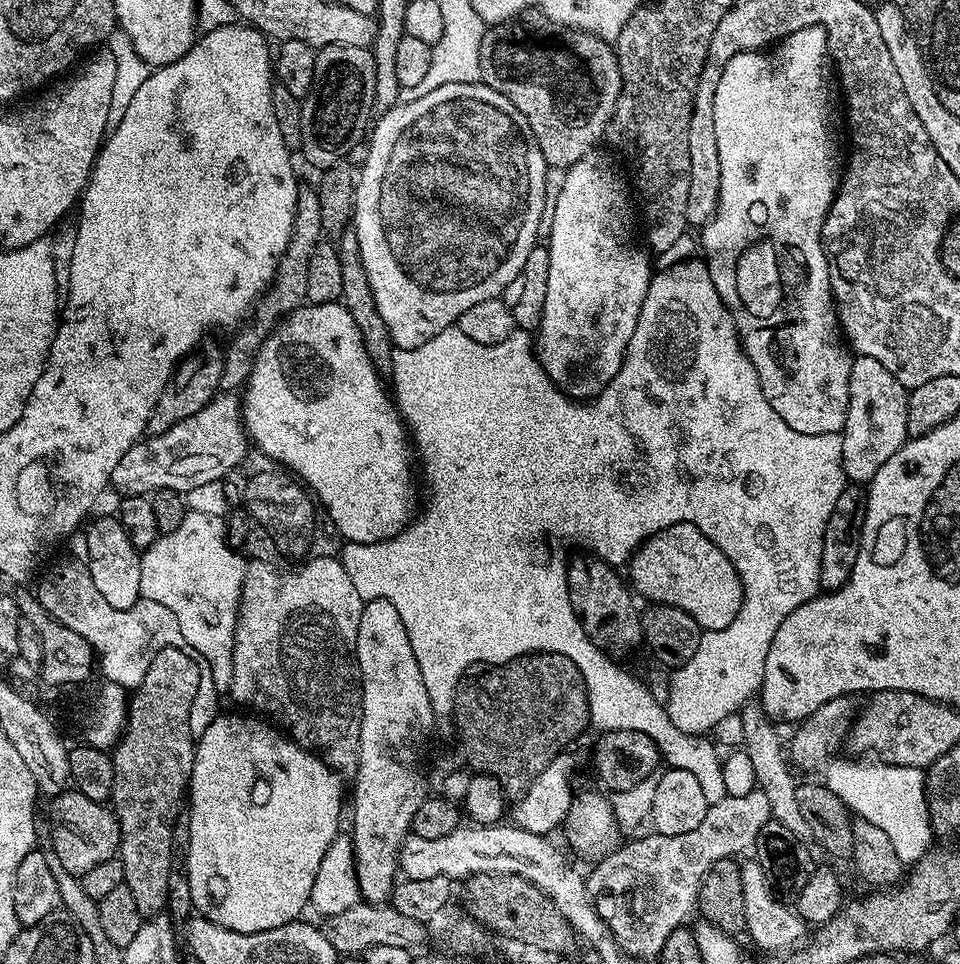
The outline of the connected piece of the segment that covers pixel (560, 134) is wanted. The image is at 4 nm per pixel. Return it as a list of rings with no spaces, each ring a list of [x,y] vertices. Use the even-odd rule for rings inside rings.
[[[529,10],[491,25],[482,38],[480,55],[480,78],[498,94],[510,98],[514,106],[530,122],[530,130],[542,150],[542,158],[549,169],[566,170],[578,162],[588,152],[597,147],[596,143],[604,140],[618,94],[622,90],[622,74],[618,66],[615,47],[609,41],[598,38],[589,32],[572,28],[568,24],[559,24],[546,14]]]

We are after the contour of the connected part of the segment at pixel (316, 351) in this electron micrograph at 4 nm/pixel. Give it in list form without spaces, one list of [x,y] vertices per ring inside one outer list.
[[[340,302],[305,303],[288,313],[262,342],[242,392],[242,419],[249,441],[277,460],[277,465],[295,473],[314,493],[341,537],[356,546],[378,546],[383,540],[395,540],[414,516],[414,448],[400,409],[380,383],[382,377],[370,362],[370,354],[366,354],[350,310]]]

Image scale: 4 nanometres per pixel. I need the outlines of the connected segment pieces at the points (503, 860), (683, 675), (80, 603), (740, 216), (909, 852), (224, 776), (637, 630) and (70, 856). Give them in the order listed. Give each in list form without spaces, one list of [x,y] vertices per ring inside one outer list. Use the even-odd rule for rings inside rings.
[[[510,822],[461,826],[446,838],[433,840],[409,835],[400,848],[398,868],[410,880],[445,876],[453,882],[460,882],[478,874],[510,874],[526,878],[526,882],[538,886],[542,894],[551,898],[554,906],[558,906],[562,918],[566,918],[566,922],[570,922],[570,926],[577,932],[580,926],[590,924],[590,914],[597,905],[593,893],[588,891],[582,872],[580,876],[578,869],[571,868],[563,854],[550,841],[548,836],[522,830]]]
[[[744,604],[740,606],[733,622],[722,631],[703,631],[690,662],[669,673],[668,700],[664,705],[670,720],[682,733],[701,736],[711,733],[719,721],[739,713],[759,693],[766,655],[778,628],[772,628],[763,618],[746,619],[745,610]],[[740,620],[748,621],[740,624]]]
[[[83,559],[60,560],[46,572],[34,584],[38,602],[42,602],[44,609],[62,622],[62,626],[74,630],[74,634],[82,634],[82,638],[90,642],[98,657],[99,675],[101,672],[105,681],[135,690],[142,678],[146,678],[146,670],[150,670],[150,662],[158,650],[189,651],[182,630],[178,630],[178,622],[174,622],[174,614],[170,614],[166,606],[142,599],[126,610],[110,606],[110,602],[98,594],[98,586],[94,586],[94,578],[90,578],[90,570]]]
[[[820,24],[800,28],[767,50],[736,52],[734,58],[726,62],[718,78],[718,86],[712,103],[714,138],[718,142],[718,162],[720,163],[720,189],[716,213],[707,224],[703,225],[701,232],[704,233],[700,236],[701,242],[704,243],[705,254],[703,255],[706,257],[710,270],[710,278],[722,302],[734,318],[740,334],[740,342],[744,345],[744,352],[750,358],[754,370],[758,370],[758,382],[762,386],[762,394],[766,394],[770,406],[774,406],[778,418],[782,418],[782,422],[786,422],[790,430],[798,430],[798,434],[818,434],[819,436],[844,431],[850,402],[850,370],[854,359],[842,335],[836,302],[832,299],[832,283],[828,277],[828,257],[824,255],[824,244],[820,240],[820,228],[824,225],[824,219],[830,210],[833,198],[836,197],[842,175],[842,160],[841,157],[840,160],[836,157],[836,140],[832,137],[832,88],[834,92],[834,65],[832,55],[828,52],[828,35]]]
[[[855,759],[835,760],[827,765],[828,788],[834,790],[838,798],[842,798],[849,812],[870,822],[882,830],[886,838],[890,838],[894,854],[898,854],[903,864],[915,865],[929,851],[933,843],[931,840],[934,840],[932,822],[928,819],[928,793],[924,790],[925,769],[879,762],[857,762]]]
[[[221,714],[214,718],[214,722],[210,722],[210,727],[206,729],[206,734],[202,734],[195,741],[196,757],[194,758],[194,766],[192,767],[192,777],[188,780],[188,794],[186,797],[187,811],[190,814],[190,854],[188,855],[188,877],[190,878],[190,898],[192,899],[193,909],[205,920],[212,920],[218,926],[222,926],[226,930],[234,930],[235,932],[261,932],[262,930],[274,930],[283,924],[289,924],[292,920],[301,919],[300,911],[305,907],[309,907],[312,898],[312,887],[314,886],[314,878],[318,874],[318,866],[322,866],[322,858],[326,854],[326,850],[330,846],[330,842],[334,842],[340,828],[340,807],[345,807],[346,792],[340,789],[342,783],[341,777],[337,775],[333,769],[324,763],[323,759],[315,751],[302,747],[295,740],[289,738],[279,727],[273,726],[267,719],[257,718],[252,714],[240,714],[244,716],[227,716]]]
[[[591,554],[580,555],[584,556],[571,557],[568,560],[568,596],[572,599],[572,609],[578,618],[580,627],[591,636],[592,643],[605,653],[632,652],[636,647],[639,649],[644,643],[644,635],[640,625],[641,609],[639,607],[636,608],[638,600],[634,595],[633,589],[626,583],[625,577],[623,580],[616,573],[619,571],[613,565],[607,564],[604,560],[600,560]]]
[[[69,790],[51,797],[48,816],[56,825],[52,828],[50,848],[58,856],[62,866],[70,874],[80,877],[86,870],[94,870],[94,866],[113,859],[120,850],[120,827],[116,814],[107,803],[99,804],[86,794]]]

